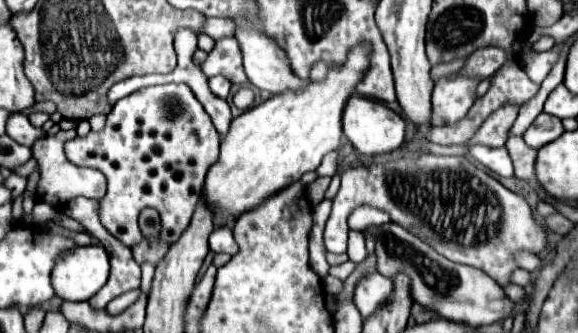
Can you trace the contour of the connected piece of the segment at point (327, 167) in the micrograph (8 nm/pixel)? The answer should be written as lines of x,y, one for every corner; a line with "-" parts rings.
329,153
323,163
317,167
317,175
329,175
333,177
337,171
337,153

